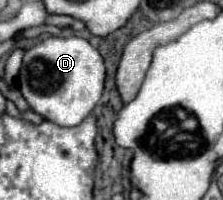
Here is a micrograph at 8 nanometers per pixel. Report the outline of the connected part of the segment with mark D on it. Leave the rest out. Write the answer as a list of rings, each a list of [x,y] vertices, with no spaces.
[[[50,36],[26,50],[16,84],[28,106],[44,120],[58,126],[76,126],[100,102],[104,76],[104,60],[88,40],[78,36]]]

